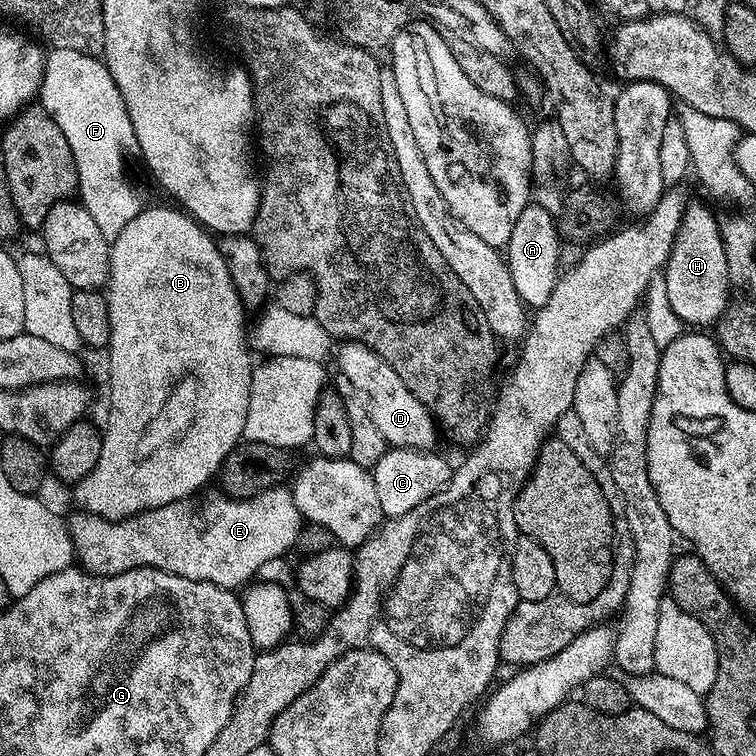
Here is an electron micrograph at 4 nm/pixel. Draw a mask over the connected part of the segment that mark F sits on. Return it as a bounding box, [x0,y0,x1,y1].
[38,48,142,238]

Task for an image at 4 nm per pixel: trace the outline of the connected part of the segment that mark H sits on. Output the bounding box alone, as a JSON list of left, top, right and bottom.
[662,202,730,326]

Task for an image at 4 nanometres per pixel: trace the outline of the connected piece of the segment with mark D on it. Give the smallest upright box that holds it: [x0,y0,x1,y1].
[334,339,438,449]

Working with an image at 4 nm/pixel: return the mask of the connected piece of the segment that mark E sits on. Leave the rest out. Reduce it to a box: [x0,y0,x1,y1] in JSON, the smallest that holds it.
[70,487,302,590]

